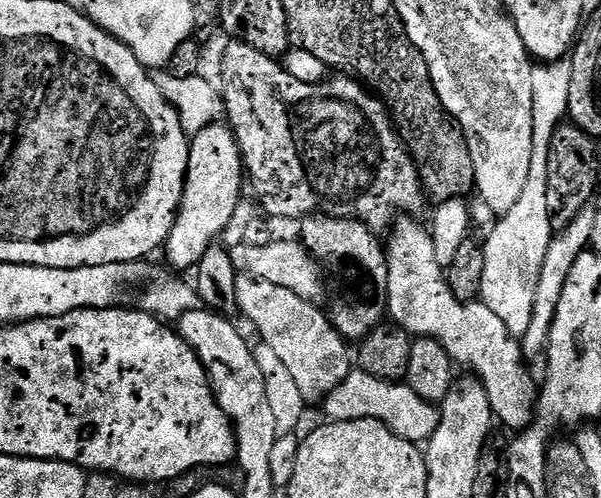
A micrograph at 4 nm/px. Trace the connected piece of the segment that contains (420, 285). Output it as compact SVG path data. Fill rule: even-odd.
M412 217L395 220L386 239L388 257L387 318L409 336L433 339L446 349L453 364L469 367L486 389L492 414L519 433L532 422L538 398L538 383L528 372L521 340L502 325L502 320L482 302L463 303L450 293L450 285L434 257L434 241Z

